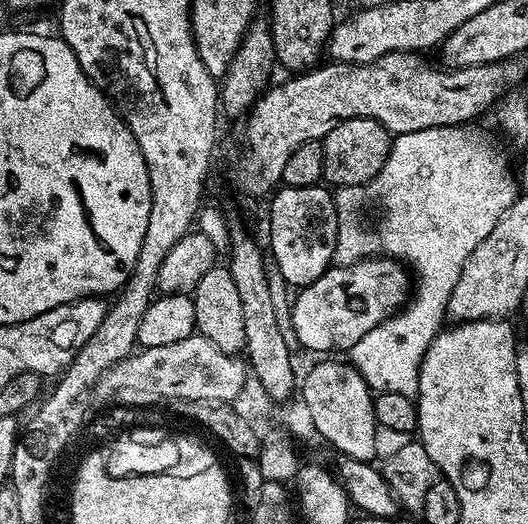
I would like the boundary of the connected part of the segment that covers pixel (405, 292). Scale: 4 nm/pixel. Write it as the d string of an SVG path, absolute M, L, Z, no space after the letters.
M366 258L330 267L315 282L300 289L293 300L289 320L297 340L309 352L341 354L353 348L367 330L401 311L411 296L411 276L396 258Z

